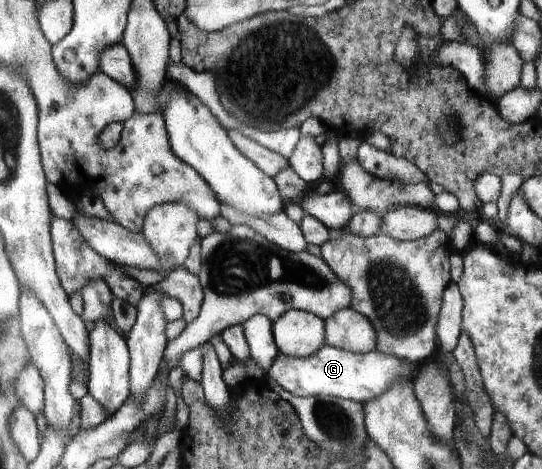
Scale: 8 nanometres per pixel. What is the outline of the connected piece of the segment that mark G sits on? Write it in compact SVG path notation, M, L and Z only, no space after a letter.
M324 344L306 357L278 354L267 369L269 379L278 382L285 390L297 397L323 396L341 397L363 404L379 396L397 377L413 379L418 368L379 351L354 353L333 345Z

